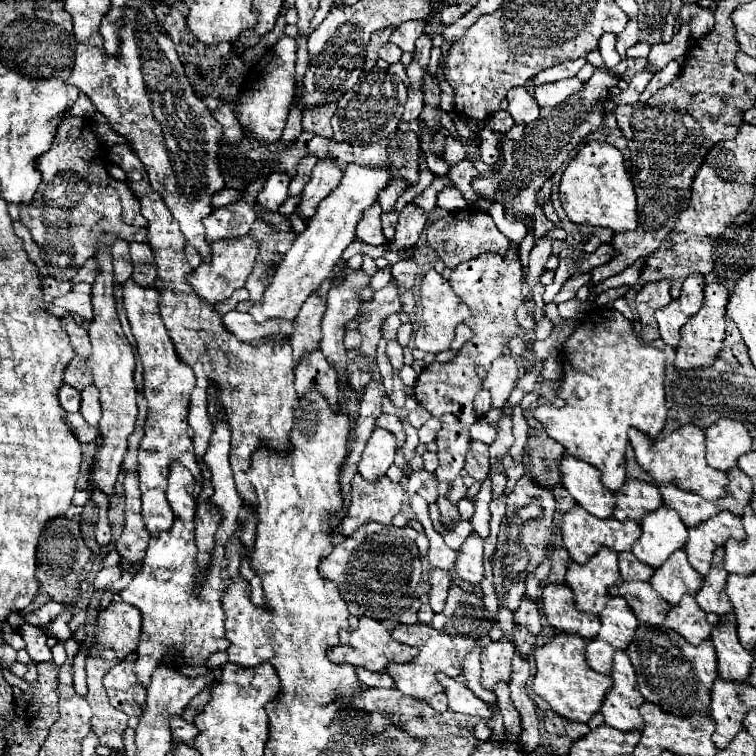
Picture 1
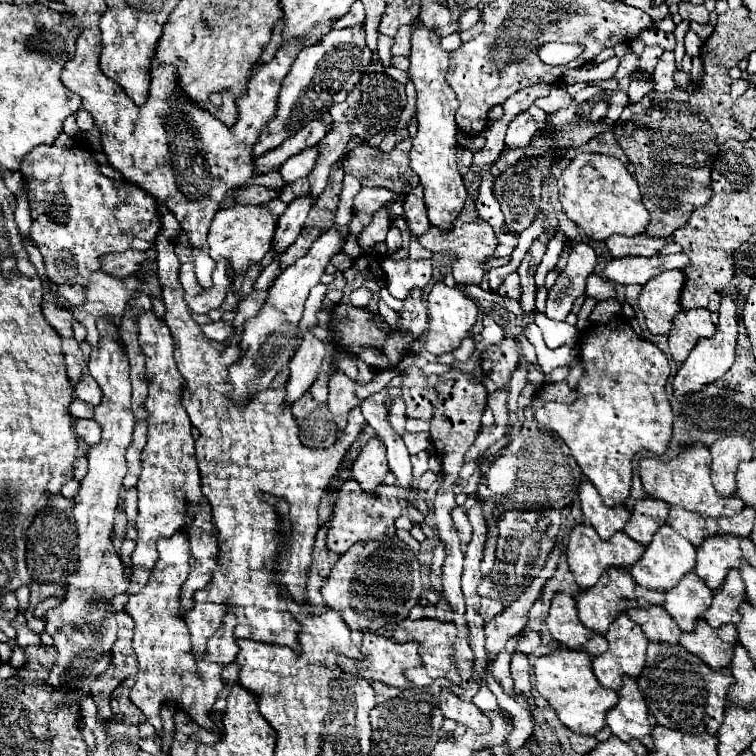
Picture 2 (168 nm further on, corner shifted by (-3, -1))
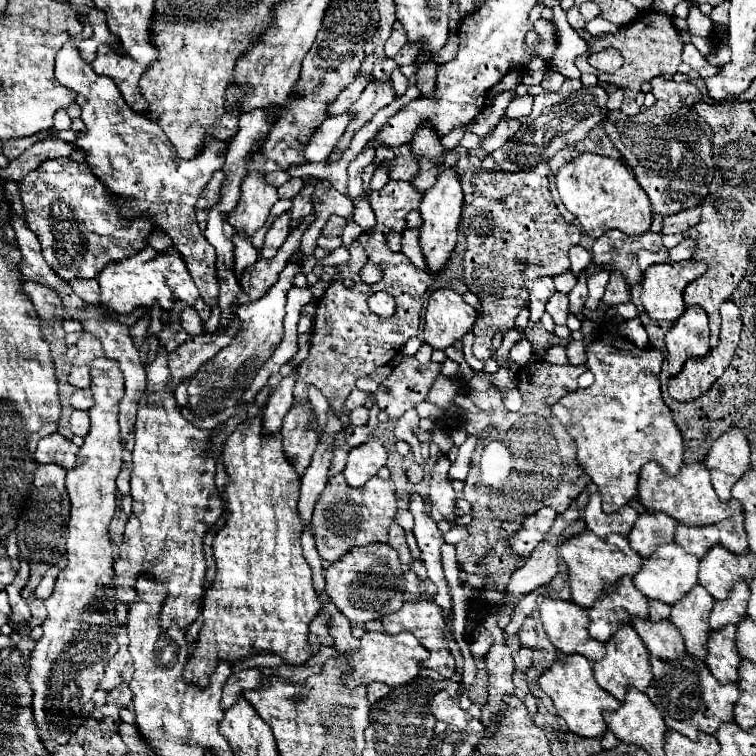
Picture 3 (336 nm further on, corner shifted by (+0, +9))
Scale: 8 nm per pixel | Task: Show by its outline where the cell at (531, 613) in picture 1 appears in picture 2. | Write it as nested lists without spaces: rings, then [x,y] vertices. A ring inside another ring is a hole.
[[[526,626],[526,630],[522,632],[522,636],[518,638],[518,646],[516,650],[518,652],[524,652],[524,654],[534,654],[534,650],[540,646],[540,634],[534,632],[530,626]]]

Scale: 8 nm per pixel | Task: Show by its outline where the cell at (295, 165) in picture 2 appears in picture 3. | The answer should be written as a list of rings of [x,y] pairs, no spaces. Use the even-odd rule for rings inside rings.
[[[343,112],[337,116],[329,116],[319,130],[315,130],[311,142],[303,148],[303,156],[309,162],[325,162],[327,156],[333,152],[337,140],[343,136],[347,124],[355,118],[351,112]]]

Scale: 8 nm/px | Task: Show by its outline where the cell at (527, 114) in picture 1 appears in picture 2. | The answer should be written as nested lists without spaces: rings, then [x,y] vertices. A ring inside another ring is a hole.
[[[528,110],[520,112],[510,124],[508,124],[508,132],[506,132],[506,146],[508,148],[524,148],[532,136],[536,134],[538,124],[536,120],[530,116]]]

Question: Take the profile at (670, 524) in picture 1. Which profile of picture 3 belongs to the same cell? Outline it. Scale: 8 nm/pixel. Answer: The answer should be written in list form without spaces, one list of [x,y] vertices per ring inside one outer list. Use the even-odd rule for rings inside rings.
[[[667,542],[667,546],[661,546],[647,562],[643,562],[643,568],[639,574],[635,574],[633,584],[635,588],[649,600],[659,600],[663,604],[675,604],[681,598],[685,598],[691,588],[697,584],[697,570],[699,570],[699,560],[683,554],[679,546],[673,542]]]

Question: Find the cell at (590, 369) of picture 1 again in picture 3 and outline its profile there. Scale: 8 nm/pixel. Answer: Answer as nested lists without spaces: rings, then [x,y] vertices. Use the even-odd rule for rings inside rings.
[[[601,332],[587,346],[587,368],[593,372],[595,382],[589,388],[579,388],[557,400],[551,412],[561,420],[567,432],[577,444],[577,462],[589,474],[591,482],[599,488],[603,498],[603,512],[611,514],[621,506],[629,504],[637,496],[637,480],[643,464],[657,462],[665,474],[675,476],[683,466],[685,440],[673,422],[671,410],[665,406],[661,396],[659,372],[665,354],[655,348],[637,348],[631,340],[615,336],[611,332]]]

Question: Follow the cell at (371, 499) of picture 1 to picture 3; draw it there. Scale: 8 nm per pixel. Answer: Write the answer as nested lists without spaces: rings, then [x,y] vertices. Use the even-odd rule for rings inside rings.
[[[343,474],[329,478],[325,490],[317,498],[311,520],[311,532],[315,536],[315,548],[319,556],[333,564],[355,546],[387,542],[387,532],[395,512],[397,496],[393,480],[381,480],[379,476],[373,476],[363,488],[351,488],[347,486]]]

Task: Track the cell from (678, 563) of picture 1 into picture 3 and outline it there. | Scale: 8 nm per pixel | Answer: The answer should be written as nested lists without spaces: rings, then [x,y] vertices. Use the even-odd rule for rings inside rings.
[[[697,584],[683,602],[671,606],[671,622],[679,628],[687,654],[701,662],[705,662],[707,656],[707,640],[711,634],[709,612],[713,604],[715,600],[707,594],[707,590]]]

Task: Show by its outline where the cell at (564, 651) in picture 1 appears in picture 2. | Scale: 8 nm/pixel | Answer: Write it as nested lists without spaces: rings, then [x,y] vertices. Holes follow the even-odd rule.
[[[558,648],[552,654],[536,658],[534,680],[536,680],[536,690],[556,710],[560,722],[578,734],[594,736],[594,732],[598,732],[606,724],[604,714],[610,708],[614,708],[614,704],[618,704],[618,694],[612,688],[604,688],[596,680],[594,672],[592,672],[590,656],[580,650]]]

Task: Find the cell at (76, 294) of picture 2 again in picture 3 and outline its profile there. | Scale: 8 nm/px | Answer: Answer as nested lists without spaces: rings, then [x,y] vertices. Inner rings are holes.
[[[75,280],[75,282],[71,282],[71,288],[73,288],[85,302],[101,304],[97,280]]]

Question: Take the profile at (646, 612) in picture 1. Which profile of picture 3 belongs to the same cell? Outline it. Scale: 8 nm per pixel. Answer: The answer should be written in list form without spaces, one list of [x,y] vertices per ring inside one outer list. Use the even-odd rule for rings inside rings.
[[[633,618],[631,626],[635,628],[635,632],[641,636],[647,652],[659,660],[679,660],[685,654],[685,646],[683,646],[683,638],[679,634],[679,630],[675,630],[675,626],[671,626],[671,622],[663,620],[663,622],[643,622],[639,618]]]

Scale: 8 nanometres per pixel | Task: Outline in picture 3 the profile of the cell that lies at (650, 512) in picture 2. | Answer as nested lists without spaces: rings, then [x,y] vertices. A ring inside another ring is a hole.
[[[641,514],[639,522],[635,524],[635,530],[627,536],[631,548],[641,554],[643,558],[649,558],[661,544],[667,544],[673,540],[675,522],[667,518],[665,514]]]

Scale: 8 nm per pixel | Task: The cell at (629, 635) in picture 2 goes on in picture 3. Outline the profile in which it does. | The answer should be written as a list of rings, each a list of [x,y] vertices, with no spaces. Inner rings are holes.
[[[631,624],[619,626],[619,630],[615,632],[615,638],[611,638],[611,642],[607,642],[605,658],[593,664],[593,674],[595,674],[597,684],[605,692],[609,692],[613,698],[617,698],[619,702],[623,702],[629,688],[637,688],[637,690],[645,692],[645,688],[653,680],[651,662],[649,662],[649,654],[645,650],[643,642],[639,642],[639,634],[635,634]]]

